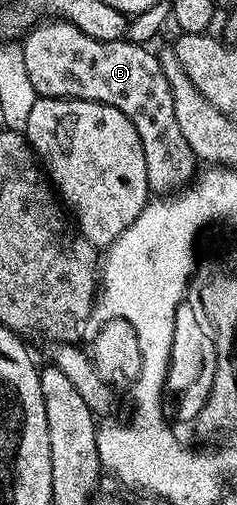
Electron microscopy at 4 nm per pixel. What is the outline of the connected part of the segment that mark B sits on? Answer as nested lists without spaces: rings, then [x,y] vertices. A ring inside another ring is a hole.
[[[49,21],[36,26],[22,40],[21,50],[25,61],[25,73],[29,73],[29,81],[33,81],[36,96],[44,99],[84,99],[94,103],[104,103],[129,117],[141,137],[141,145],[145,153],[145,173],[148,187],[166,190],[167,187],[178,186],[184,180],[194,179],[197,175],[197,160],[193,149],[189,149],[189,141],[185,139],[177,123],[174,112],[174,99],[169,81],[163,72],[160,57],[154,55],[142,43],[130,43],[126,38],[113,41],[97,41],[71,23]]]

